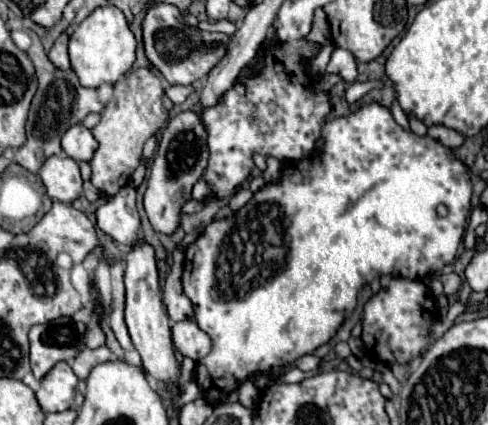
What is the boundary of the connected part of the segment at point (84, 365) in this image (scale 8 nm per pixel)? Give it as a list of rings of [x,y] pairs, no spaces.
[[[104,345],[104,347],[98,347],[98,349],[84,349],[80,351],[80,355],[72,361],[72,369],[76,373],[76,377],[80,381],[86,381],[90,371],[100,365],[100,363],[108,363],[108,361],[114,361],[116,357],[112,355],[112,351]]]

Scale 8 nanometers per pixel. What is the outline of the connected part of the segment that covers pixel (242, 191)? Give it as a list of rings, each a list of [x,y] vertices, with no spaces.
[[[240,187],[234,195],[231,196],[229,207],[233,213],[239,211],[251,199],[253,193],[245,187]]]

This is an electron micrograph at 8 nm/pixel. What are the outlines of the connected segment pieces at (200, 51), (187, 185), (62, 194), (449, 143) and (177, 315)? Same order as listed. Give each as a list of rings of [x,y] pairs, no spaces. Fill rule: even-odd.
[[[158,3],[150,7],[144,15],[142,41],[148,61],[170,85],[190,85],[206,77],[208,71],[212,71],[212,67],[224,57],[230,39],[224,33],[208,33],[208,47],[206,47],[204,31],[188,25],[176,5]]]
[[[182,111],[168,121],[160,131],[158,151],[152,161],[152,173],[148,179],[148,189],[144,195],[146,215],[158,233],[174,233],[180,221],[180,207],[190,199],[192,185],[202,177],[202,171],[208,163],[206,131],[200,123],[200,117],[194,111]]]
[[[48,157],[40,169],[40,177],[52,199],[62,203],[74,203],[82,195],[80,169],[74,159]]]
[[[428,127],[428,137],[440,141],[444,147],[450,147],[450,149],[458,149],[464,141],[464,137],[452,129],[446,129],[446,127]]]
[[[184,245],[180,251],[176,251],[174,255],[174,265],[172,265],[172,271],[166,279],[166,285],[163,288],[164,305],[166,305],[166,311],[168,311],[168,317],[172,321],[184,321],[184,319],[192,319],[194,317],[194,311],[192,311],[192,303],[190,299],[184,295],[182,291],[182,285],[180,285],[180,275],[182,275],[182,257],[184,255]]]

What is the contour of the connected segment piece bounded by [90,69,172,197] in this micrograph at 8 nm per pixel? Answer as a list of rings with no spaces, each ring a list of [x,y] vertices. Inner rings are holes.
[[[134,69],[114,85],[114,95],[104,107],[100,123],[92,129],[92,135],[98,141],[98,149],[90,161],[90,181],[100,191],[100,195],[116,195],[120,187],[128,185],[134,169],[140,165],[144,143],[168,121],[170,109],[172,101],[164,95],[160,77],[150,69]]]

